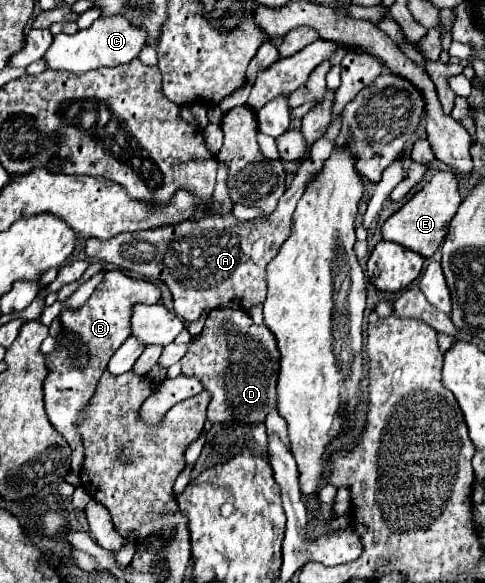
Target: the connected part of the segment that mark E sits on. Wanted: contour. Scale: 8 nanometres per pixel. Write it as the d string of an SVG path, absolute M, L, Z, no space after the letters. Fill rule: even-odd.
M439 171L427 181L427 185L413 195L393 217L389 217L383 225L383 239L395 241L423 257L431 257L439 243L445 239L449 231L449 223L455 217L457 209L461 205L461 195L459 195L459 183L457 177L451 171Z

